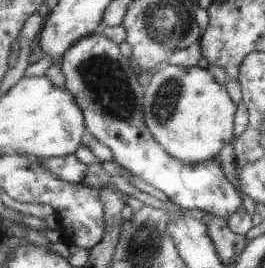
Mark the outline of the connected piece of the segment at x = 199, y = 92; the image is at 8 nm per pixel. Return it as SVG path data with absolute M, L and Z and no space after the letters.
M164 64L160 69L152 72L152 79L145 88L143 113L145 113L146 125L153 133L155 140L159 141L159 145L167 150L171 157L191 164L217 160L219 151L234 141L233 123L235 123L237 105L229 97L227 87L217 83L207 68Z

